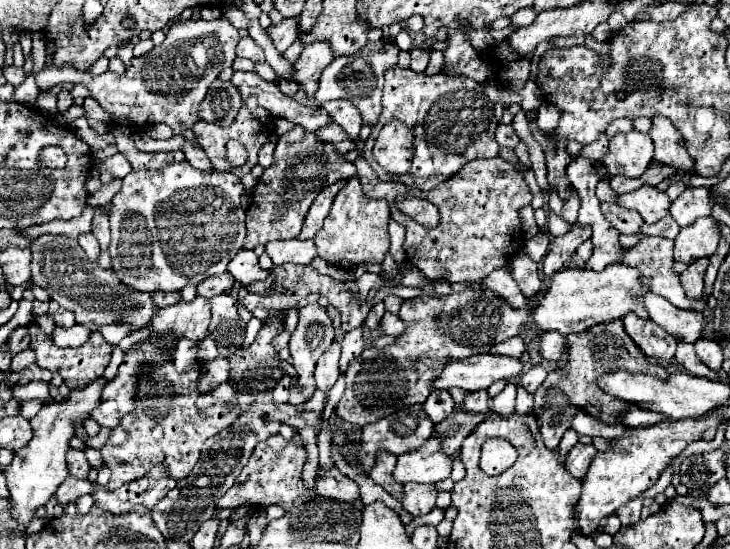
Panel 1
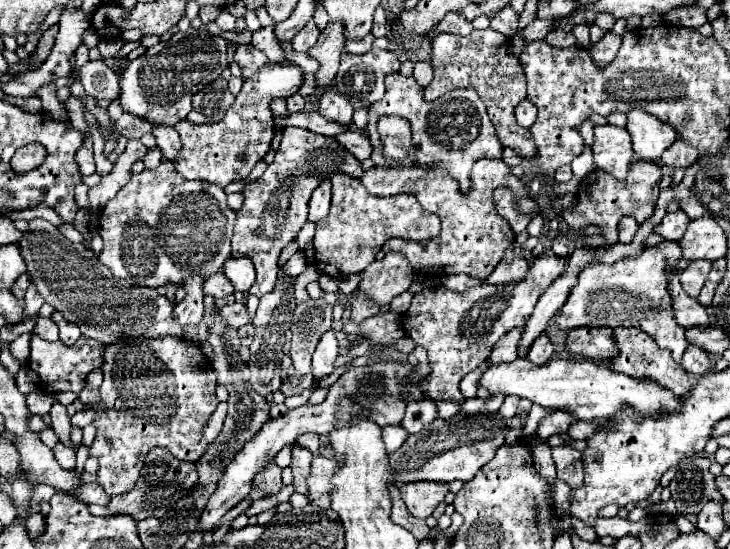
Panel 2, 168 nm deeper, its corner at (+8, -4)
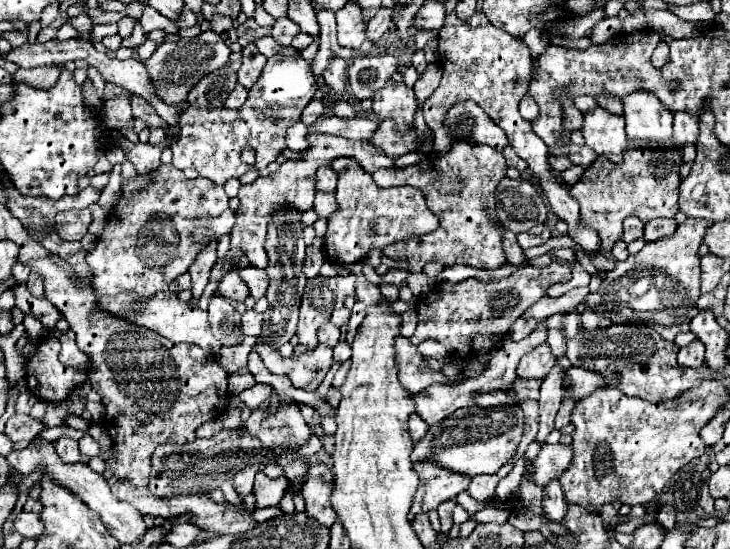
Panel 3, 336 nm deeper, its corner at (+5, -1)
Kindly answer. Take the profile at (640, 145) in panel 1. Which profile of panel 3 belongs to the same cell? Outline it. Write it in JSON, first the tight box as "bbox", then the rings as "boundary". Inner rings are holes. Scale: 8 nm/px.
{"bbox":[582,107,628,163],"boundary":[[[602,107],[584,111],[582,115],[584,115],[582,135],[586,139],[586,145],[594,149],[598,155],[610,159],[612,163],[620,163],[622,151],[628,143],[622,115],[614,115]]]}

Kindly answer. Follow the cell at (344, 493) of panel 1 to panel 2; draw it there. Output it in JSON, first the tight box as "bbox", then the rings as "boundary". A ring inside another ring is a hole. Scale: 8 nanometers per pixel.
{"bbox":[291,444,313,494],"boundary":[[[293,444],[291,470],[293,470],[293,476],[295,476],[293,486],[299,494],[307,494],[307,478],[311,474],[311,460],[313,460],[313,454],[311,454],[309,448]]]}

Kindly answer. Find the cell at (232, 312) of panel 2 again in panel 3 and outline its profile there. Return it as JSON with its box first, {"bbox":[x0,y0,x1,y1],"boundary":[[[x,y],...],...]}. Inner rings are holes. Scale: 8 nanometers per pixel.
{"bbox":[242,309,262,337],"boundary":[[[254,309],[244,311],[242,315],[242,333],[248,337],[258,337],[262,333],[262,315]]]}

